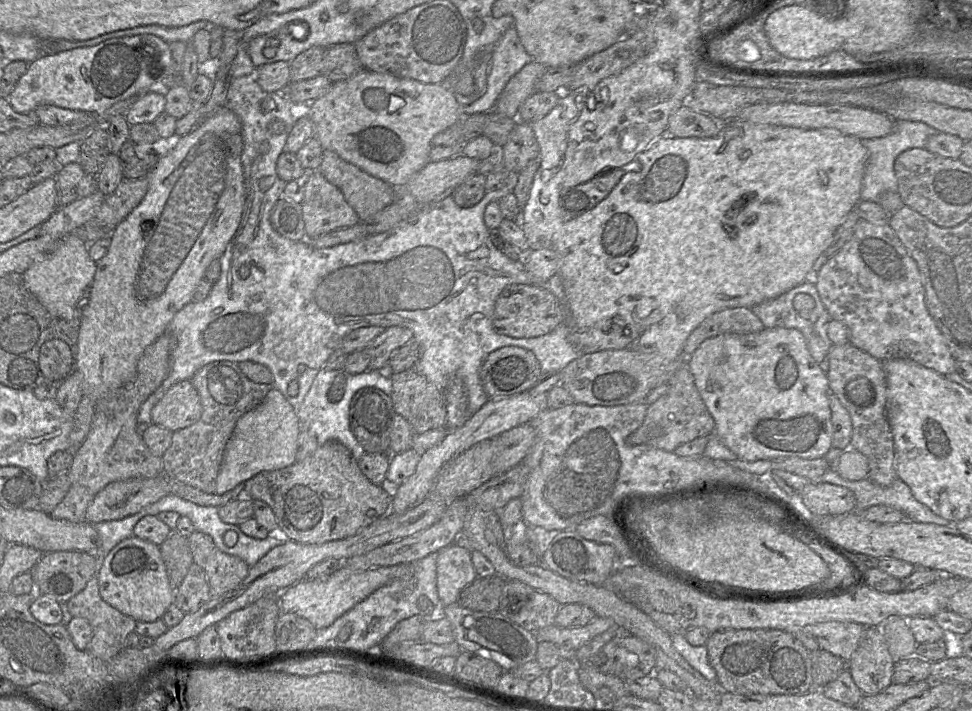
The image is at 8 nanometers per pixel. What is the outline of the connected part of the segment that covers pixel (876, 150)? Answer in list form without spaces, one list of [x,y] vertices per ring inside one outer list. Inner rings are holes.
[[[895,121],[891,132],[881,138],[864,139],[861,143],[869,150],[860,200],[878,202],[884,192],[897,192],[897,178],[894,172],[894,162],[899,154],[912,148],[925,148],[930,136],[938,133],[936,129],[923,122]]]

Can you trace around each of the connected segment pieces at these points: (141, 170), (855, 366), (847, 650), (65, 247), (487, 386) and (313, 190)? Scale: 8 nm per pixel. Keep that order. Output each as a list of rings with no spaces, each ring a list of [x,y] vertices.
[[[130,138],[122,145],[118,156],[121,160],[124,180],[144,178],[155,167],[160,155],[154,144],[138,144]]]
[[[851,343],[832,345],[828,353],[828,362],[829,369],[826,375],[830,392],[847,409],[852,420],[853,434],[849,449],[867,457],[867,479],[888,487],[897,479],[897,473],[893,435],[887,418],[887,378],[883,362]]]
[[[828,621],[803,628],[818,642],[820,650],[838,656],[846,662],[857,648],[865,626],[854,622]]]
[[[70,233],[60,240],[51,255],[22,273],[27,289],[57,318],[68,321],[79,318],[80,306],[83,306],[81,297],[92,283],[96,272],[96,262],[90,258],[88,247],[89,244],[78,235]]]
[[[505,346],[491,352],[480,369],[482,386],[489,399],[528,392],[540,374],[540,363],[534,353],[517,346]]]
[[[307,171],[302,180],[304,197],[301,202],[306,239],[348,228],[360,222],[342,191],[319,171]]]

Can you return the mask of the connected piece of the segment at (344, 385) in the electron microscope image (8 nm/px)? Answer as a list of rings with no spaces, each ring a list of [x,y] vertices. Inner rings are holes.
[[[323,366],[319,369],[308,393],[296,411],[302,429],[312,432],[319,444],[329,440],[340,441],[358,461],[365,450],[349,427],[349,407],[354,394],[364,387],[375,387],[391,395],[392,381],[390,373],[384,370],[368,369],[362,373],[350,374],[344,370],[332,370]]]

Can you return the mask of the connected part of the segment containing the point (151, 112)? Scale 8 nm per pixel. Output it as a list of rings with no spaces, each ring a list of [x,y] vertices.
[[[155,90],[136,97],[125,114],[129,125],[153,123],[165,112],[166,90]]]

